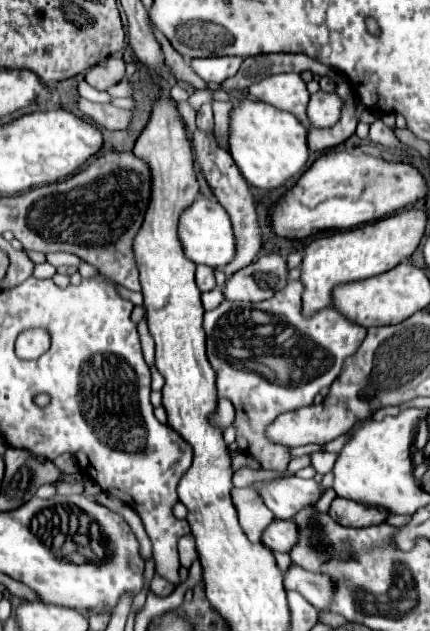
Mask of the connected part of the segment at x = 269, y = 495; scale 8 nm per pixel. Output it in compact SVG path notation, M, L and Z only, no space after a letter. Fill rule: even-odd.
M296 475L266 481L260 489L256 489L256 493L278 519L292 519L298 509L318 501L322 495L320 485L314 479L300 479Z

